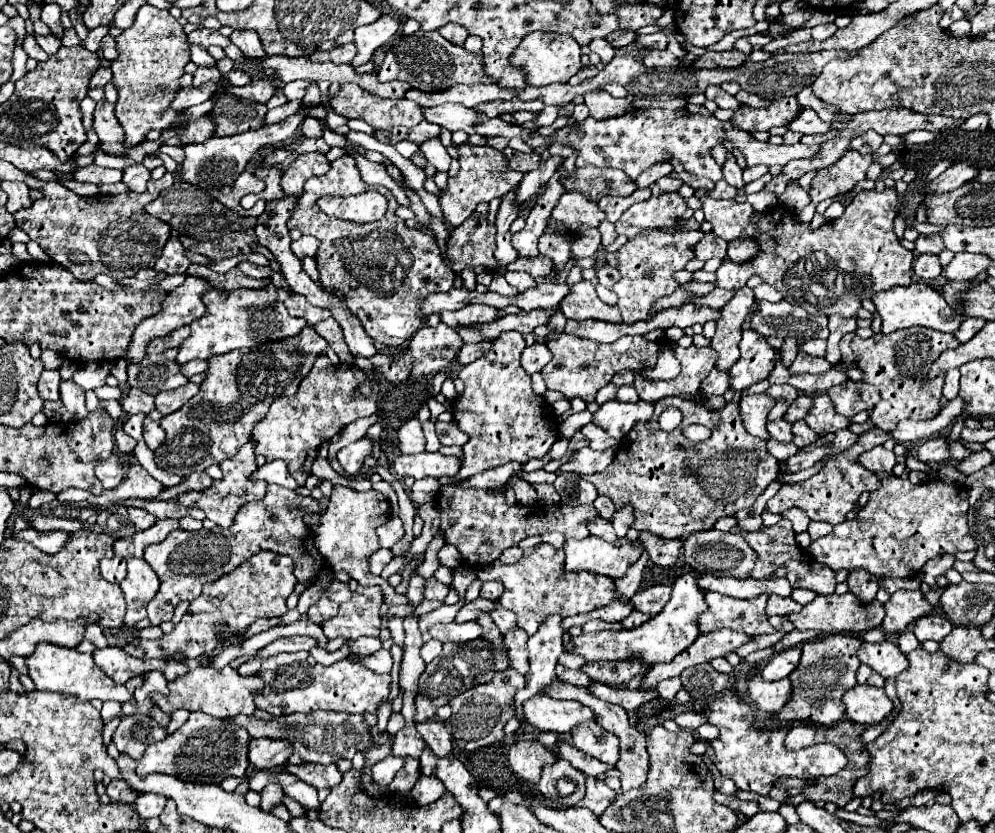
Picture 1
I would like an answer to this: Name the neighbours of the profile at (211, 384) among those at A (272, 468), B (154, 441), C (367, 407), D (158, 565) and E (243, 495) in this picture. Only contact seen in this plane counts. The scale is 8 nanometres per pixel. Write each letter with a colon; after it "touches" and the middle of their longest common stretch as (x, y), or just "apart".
A: apart
B: touches (164, 435)
C: touches (285, 396)
D: apart
E: touches (236, 452)

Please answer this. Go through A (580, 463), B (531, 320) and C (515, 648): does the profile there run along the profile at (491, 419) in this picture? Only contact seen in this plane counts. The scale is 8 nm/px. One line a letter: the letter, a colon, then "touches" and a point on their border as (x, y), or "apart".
A: apart
B: touches (509, 330)
C: apart

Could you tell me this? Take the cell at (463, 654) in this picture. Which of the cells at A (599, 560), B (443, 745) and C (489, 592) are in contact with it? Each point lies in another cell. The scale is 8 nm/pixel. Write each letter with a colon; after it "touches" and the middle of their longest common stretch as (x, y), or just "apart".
A: apart
B: touches (425, 721)
C: apart

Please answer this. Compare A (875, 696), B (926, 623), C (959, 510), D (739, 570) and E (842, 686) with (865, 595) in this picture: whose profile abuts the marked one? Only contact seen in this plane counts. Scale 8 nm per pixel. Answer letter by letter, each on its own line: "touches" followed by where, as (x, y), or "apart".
A: apart
B: apart
C: touches (865, 570)
D: apart
E: apart

